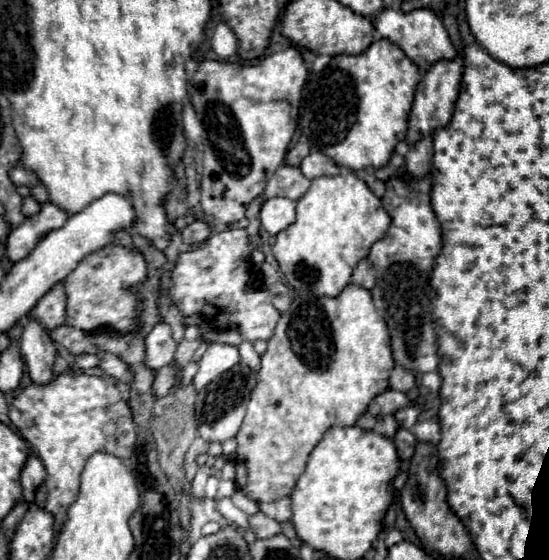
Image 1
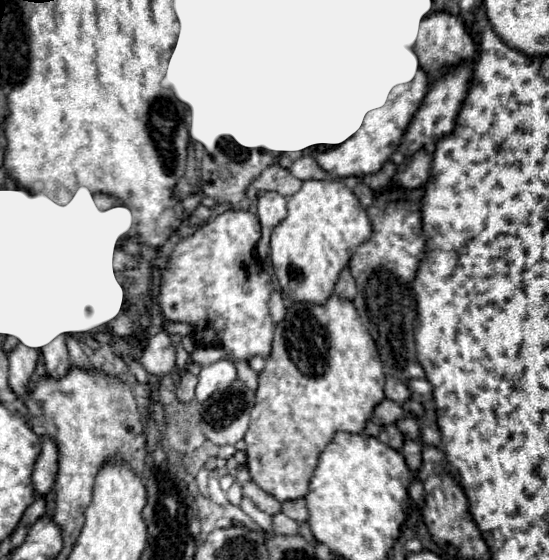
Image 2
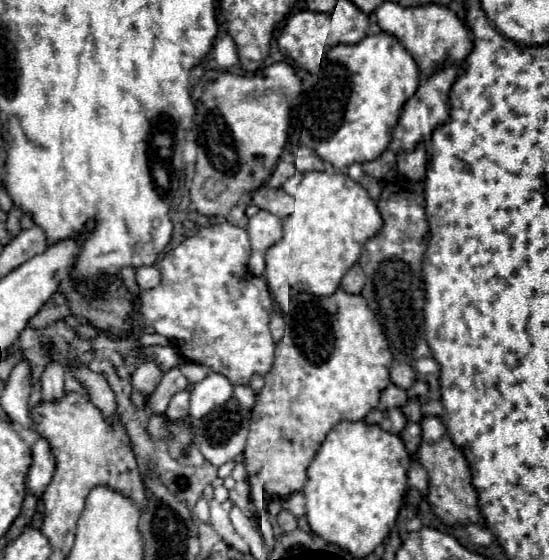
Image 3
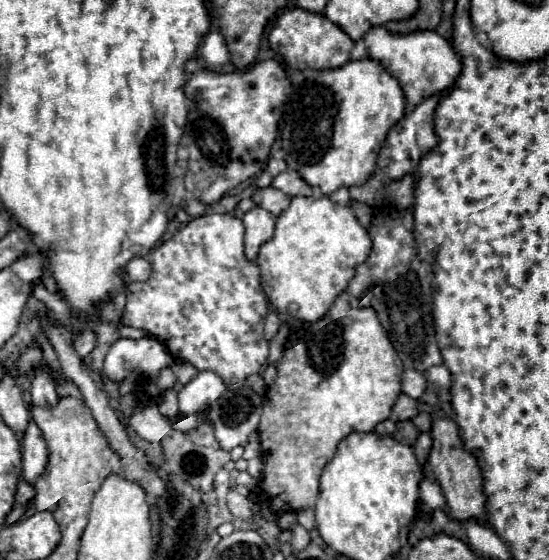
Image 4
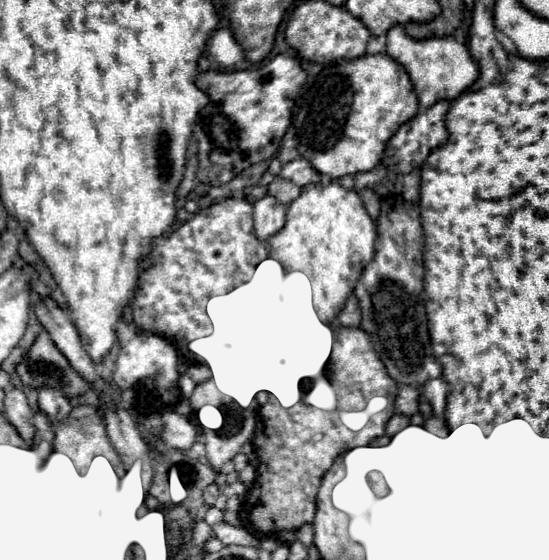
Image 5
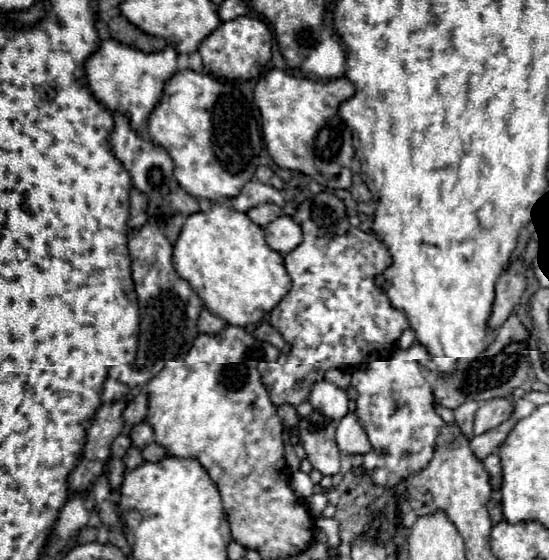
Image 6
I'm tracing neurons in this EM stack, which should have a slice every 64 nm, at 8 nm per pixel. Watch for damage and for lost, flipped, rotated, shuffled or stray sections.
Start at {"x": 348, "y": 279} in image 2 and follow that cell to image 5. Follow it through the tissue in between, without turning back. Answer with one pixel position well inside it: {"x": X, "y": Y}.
{"x": 350, "y": 316}

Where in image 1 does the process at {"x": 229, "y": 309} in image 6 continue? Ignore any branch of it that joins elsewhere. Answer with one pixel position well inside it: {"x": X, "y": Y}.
{"x": 338, "y": 220}

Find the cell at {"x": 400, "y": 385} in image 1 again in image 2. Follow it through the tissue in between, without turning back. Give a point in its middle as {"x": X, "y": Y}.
{"x": 397, "y": 391}

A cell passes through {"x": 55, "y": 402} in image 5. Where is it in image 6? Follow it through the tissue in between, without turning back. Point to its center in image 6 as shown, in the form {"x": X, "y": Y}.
{"x": 464, "y": 414}

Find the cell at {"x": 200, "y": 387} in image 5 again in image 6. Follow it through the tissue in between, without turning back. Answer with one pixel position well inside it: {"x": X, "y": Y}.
{"x": 324, "y": 397}

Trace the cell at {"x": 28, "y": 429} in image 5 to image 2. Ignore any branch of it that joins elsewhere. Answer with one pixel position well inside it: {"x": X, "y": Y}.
{"x": 22, "y": 362}

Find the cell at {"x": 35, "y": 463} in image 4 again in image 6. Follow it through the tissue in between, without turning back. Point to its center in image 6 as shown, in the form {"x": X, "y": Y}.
{"x": 490, "y": 414}

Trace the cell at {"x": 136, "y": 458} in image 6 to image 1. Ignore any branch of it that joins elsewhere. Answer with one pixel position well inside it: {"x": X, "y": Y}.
{"x": 387, "y": 427}

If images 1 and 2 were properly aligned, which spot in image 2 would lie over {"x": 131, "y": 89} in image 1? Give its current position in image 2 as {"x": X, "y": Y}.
{"x": 129, "y": 82}

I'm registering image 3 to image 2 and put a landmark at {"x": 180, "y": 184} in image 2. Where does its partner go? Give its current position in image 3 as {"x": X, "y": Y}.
{"x": 166, "y": 201}

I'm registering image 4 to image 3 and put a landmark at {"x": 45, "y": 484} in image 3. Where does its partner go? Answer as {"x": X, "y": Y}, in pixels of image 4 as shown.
{"x": 36, "y": 477}

